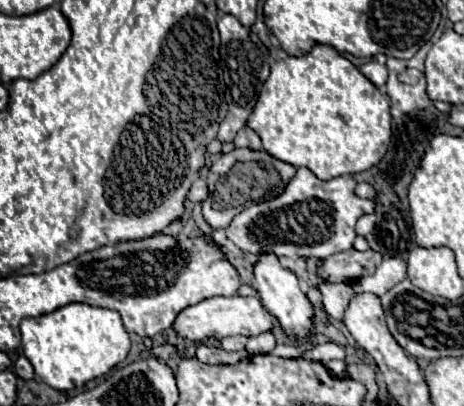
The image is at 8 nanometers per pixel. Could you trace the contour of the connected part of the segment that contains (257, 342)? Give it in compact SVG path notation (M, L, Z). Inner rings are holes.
M266 331L266 333L260 333L260 335L256 335L256 337L250 337L250 339L248 339L248 345L246 345L246 351L248 351L250 355L268 353L268 351L274 349L274 345L276 345L274 335L272 335L270 331Z

